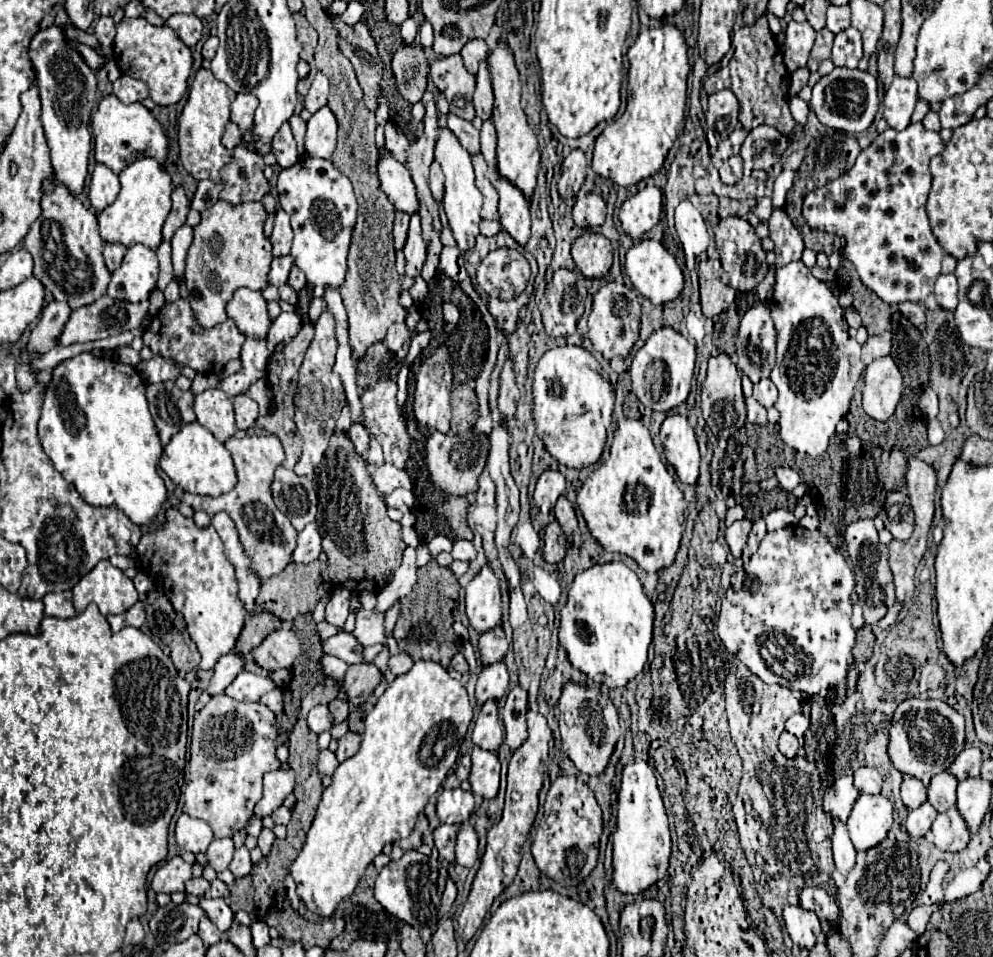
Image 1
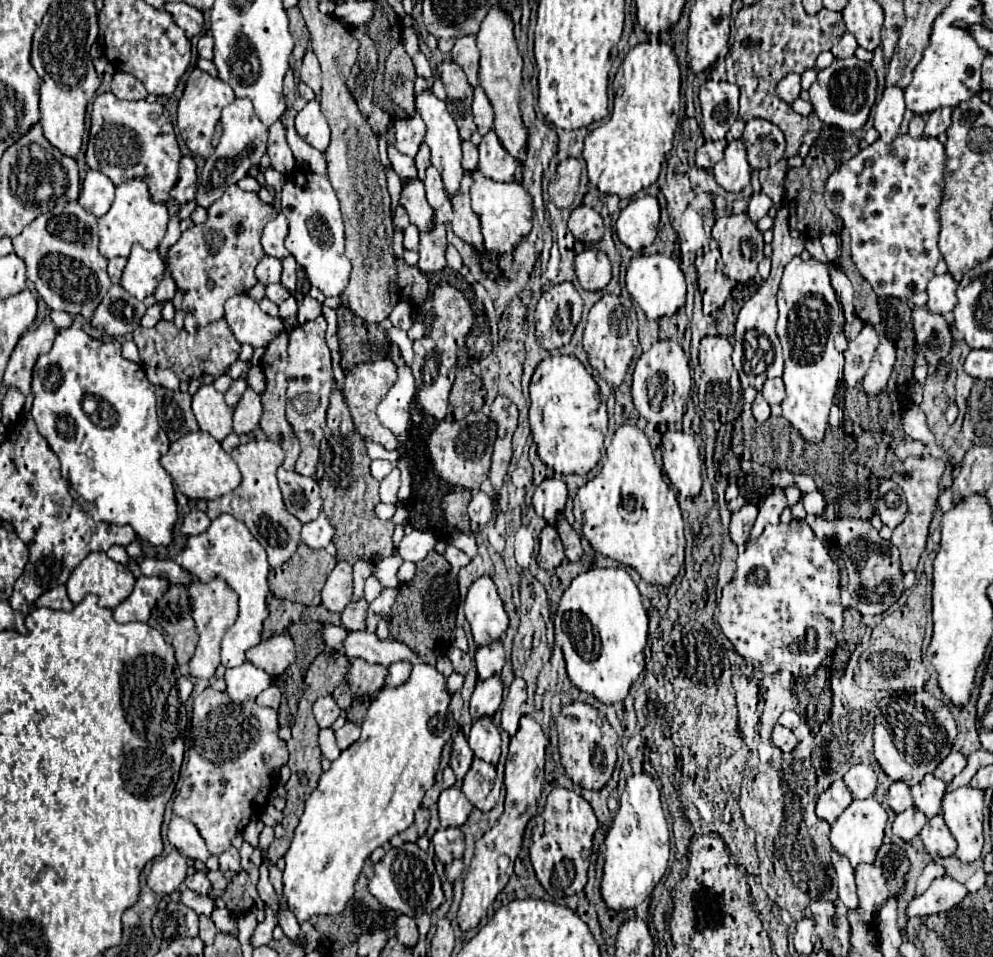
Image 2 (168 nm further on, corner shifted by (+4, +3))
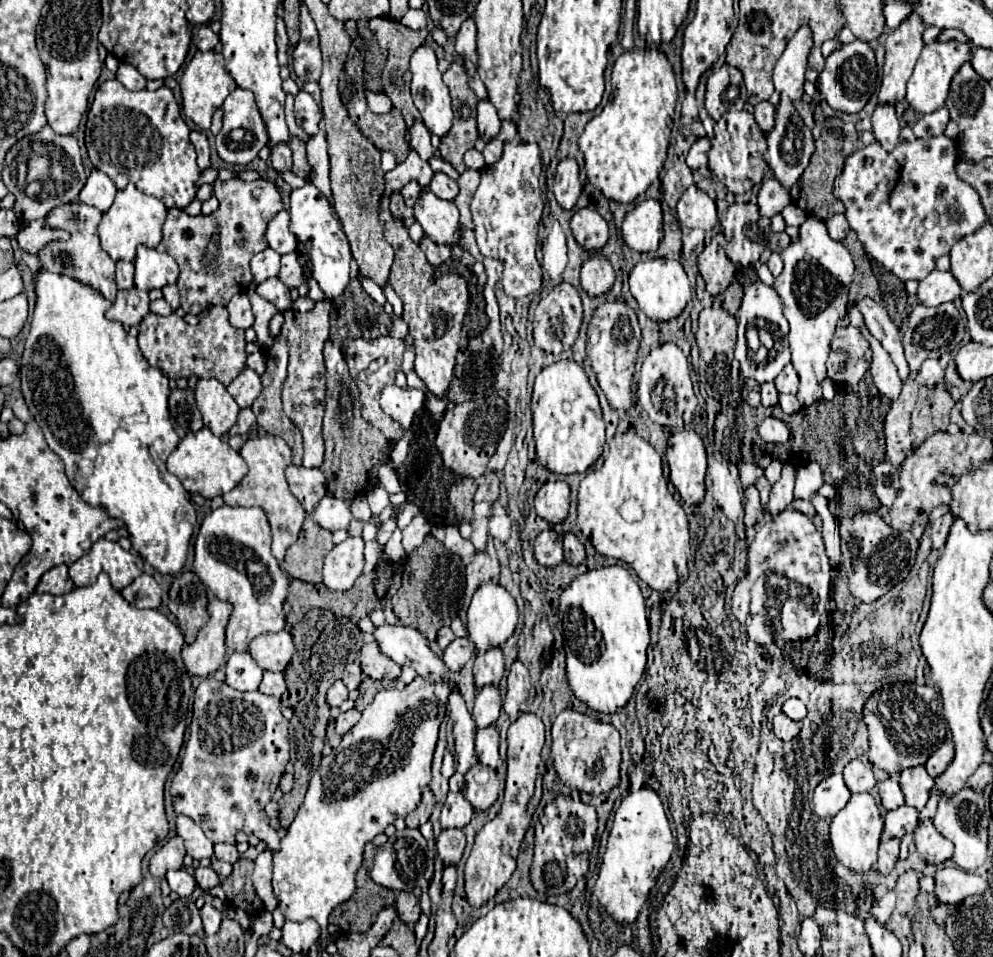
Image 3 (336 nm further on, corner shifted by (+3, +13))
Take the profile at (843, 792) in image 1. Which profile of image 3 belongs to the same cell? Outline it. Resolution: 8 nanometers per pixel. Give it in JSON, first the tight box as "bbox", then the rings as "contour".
{"bbox":[814,774,850,818],"contour":[[[832,774],[824,778],[814,792],[814,812],[820,818],[836,816],[850,800],[850,792],[842,780],[842,774]]]}

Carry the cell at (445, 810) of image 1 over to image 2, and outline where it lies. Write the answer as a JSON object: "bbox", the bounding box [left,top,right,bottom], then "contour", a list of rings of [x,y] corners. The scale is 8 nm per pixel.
{"bbox":[437,786,473,828],"contour":[[[457,786],[445,788],[441,792],[437,804],[439,804],[439,822],[441,822],[441,828],[465,824],[465,820],[469,818],[471,810],[473,810],[473,804],[463,794],[463,790],[457,788]]]}

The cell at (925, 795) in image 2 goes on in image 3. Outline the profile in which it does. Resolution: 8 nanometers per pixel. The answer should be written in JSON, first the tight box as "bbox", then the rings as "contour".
{"bbox":[900,766,934,810],"contour":[[[922,766],[906,768],[900,772],[900,788],[904,794],[904,802],[916,810],[922,810],[926,806],[932,784],[934,778],[930,778]]]}

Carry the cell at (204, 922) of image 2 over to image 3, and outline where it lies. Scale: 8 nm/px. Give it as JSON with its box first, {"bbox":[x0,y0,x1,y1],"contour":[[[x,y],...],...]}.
{"bbox":[200,904,222,934],"contour":[[[204,904],[200,914],[202,914],[202,922],[204,922],[206,934],[216,934],[218,928],[220,928],[220,922],[222,922],[222,912],[212,908],[210,904]]]}

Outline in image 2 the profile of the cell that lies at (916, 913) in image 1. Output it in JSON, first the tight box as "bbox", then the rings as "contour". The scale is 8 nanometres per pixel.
{"bbox":[907,876,967,918],"contour":[[[949,876],[937,878],[937,880],[933,880],[933,884],[927,888],[927,892],[923,896],[917,896],[909,902],[907,916],[909,918],[913,918],[913,916],[927,918],[937,912],[947,912],[955,904],[959,904],[965,896],[967,896],[967,890],[959,882],[951,880]]]}

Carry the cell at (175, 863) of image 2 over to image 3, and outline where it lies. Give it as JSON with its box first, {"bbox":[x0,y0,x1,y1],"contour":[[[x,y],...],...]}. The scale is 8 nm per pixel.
{"bbox":[150,836,184,878],"contour":[[[174,836],[150,858],[150,872],[156,878],[164,878],[164,872],[180,870],[182,860],[184,860],[184,840],[180,836]]]}

